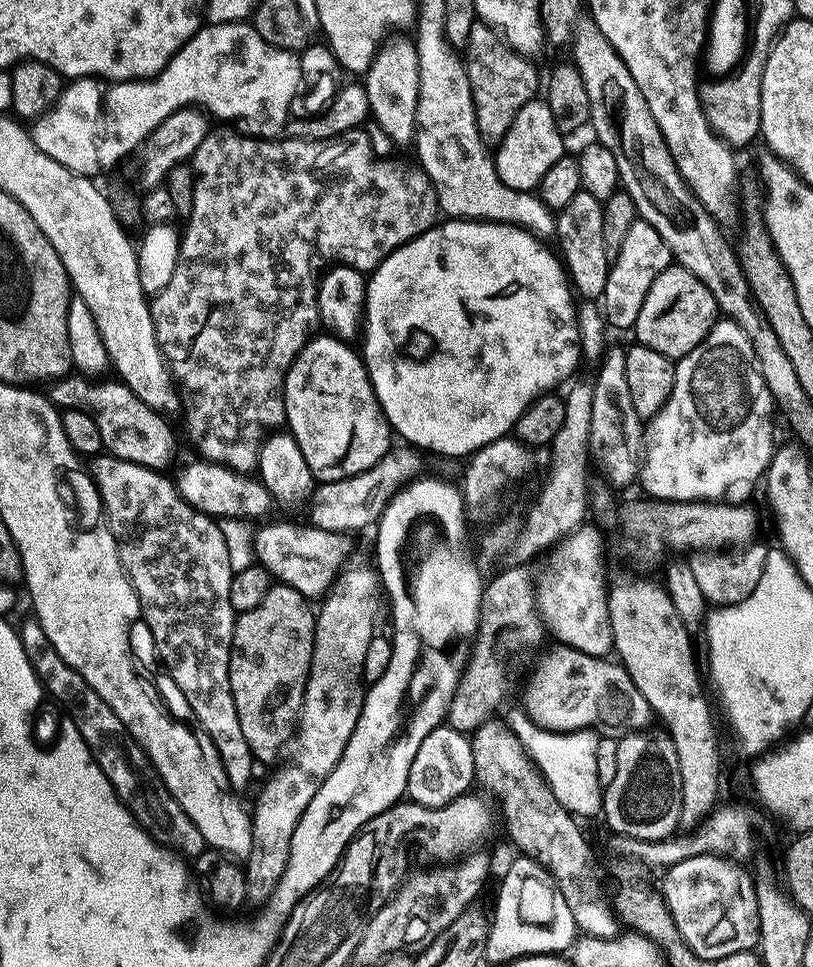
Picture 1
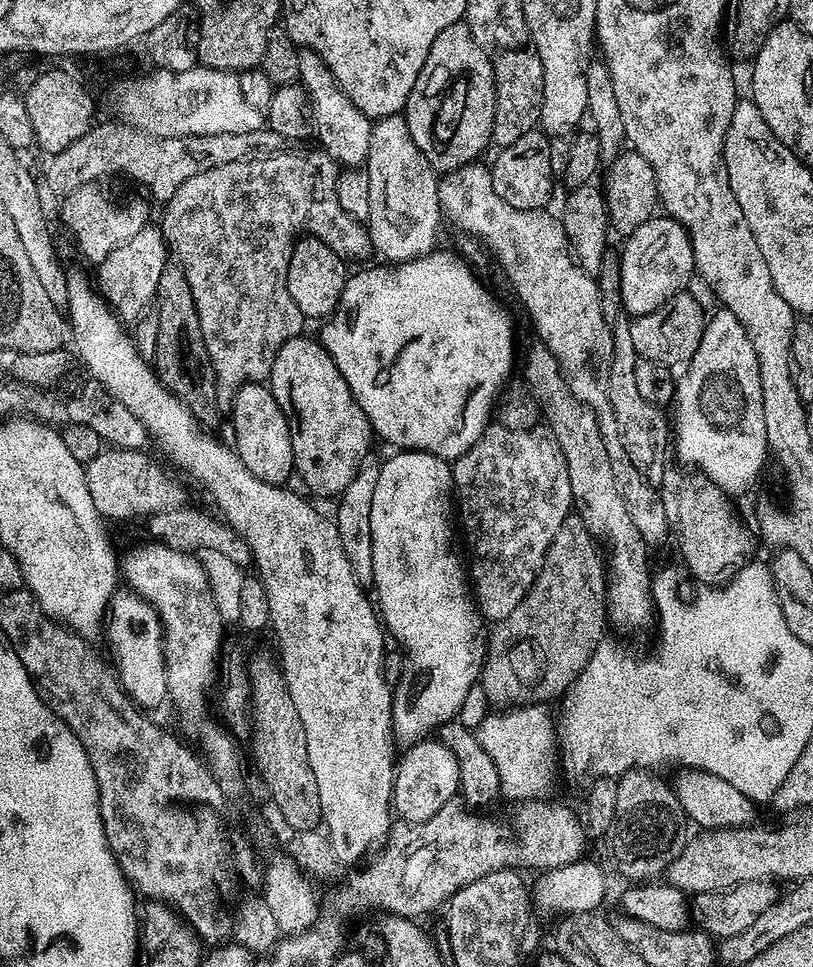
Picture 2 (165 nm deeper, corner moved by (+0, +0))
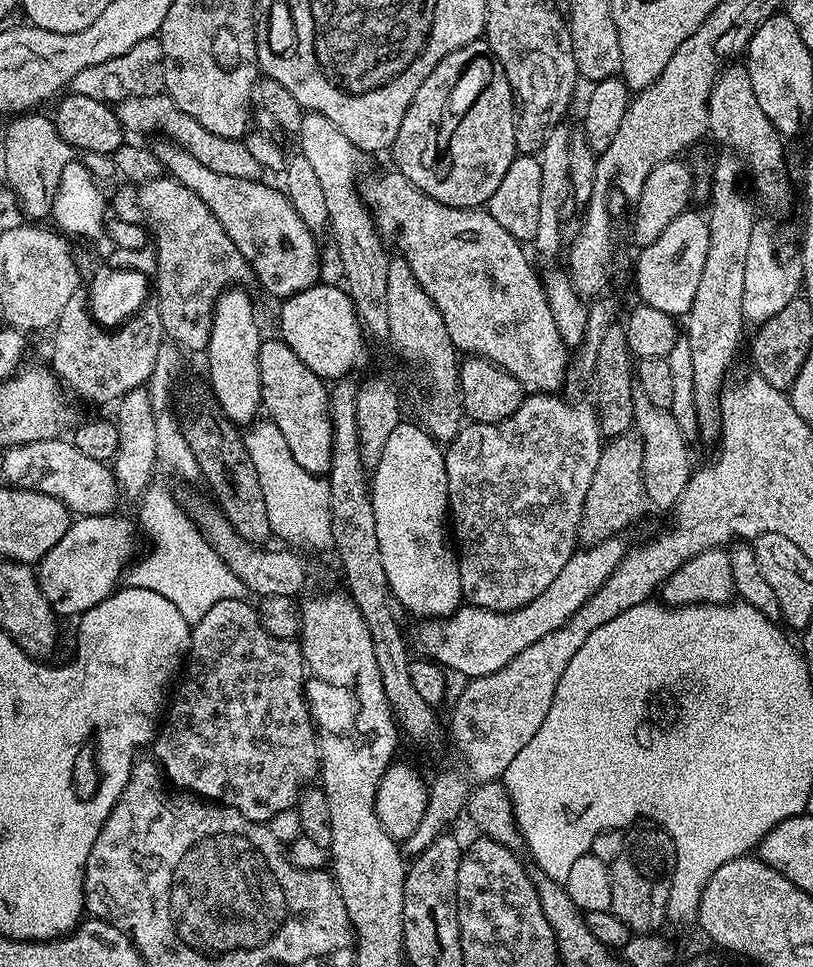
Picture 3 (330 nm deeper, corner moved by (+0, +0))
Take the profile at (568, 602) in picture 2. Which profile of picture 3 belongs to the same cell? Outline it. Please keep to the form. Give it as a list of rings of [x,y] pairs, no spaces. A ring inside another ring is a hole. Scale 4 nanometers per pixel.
[[[629,430],[611,437],[601,447],[598,466],[594,470],[594,479],[590,481],[590,490],[586,490],[586,502],[582,506],[582,518],[580,519],[579,539],[584,542],[607,540],[610,536],[623,533],[623,528],[628,528],[644,511],[650,508],[644,475],[642,474],[642,438],[635,430]]]

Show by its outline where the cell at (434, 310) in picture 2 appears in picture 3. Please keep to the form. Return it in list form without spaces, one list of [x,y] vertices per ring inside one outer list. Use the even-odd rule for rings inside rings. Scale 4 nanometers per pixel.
[[[317,282],[313,288],[307,288],[298,294],[287,297],[281,303],[284,305],[280,308],[280,332],[278,332],[278,336],[279,339],[286,342],[286,346],[290,346],[290,350],[294,350],[294,354],[298,354],[298,359],[305,366],[310,366],[310,370],[314,370],[314,374],[318,374],[325,381],[335,382],[352,374],[348,372],[363,366],[364,359],[368,356],[368,348],[364,345],[366,333],[356,313],[354,302],[348,297],[347,291],[343,287],[337,286],[335,288],[332,284],[324,283]]]

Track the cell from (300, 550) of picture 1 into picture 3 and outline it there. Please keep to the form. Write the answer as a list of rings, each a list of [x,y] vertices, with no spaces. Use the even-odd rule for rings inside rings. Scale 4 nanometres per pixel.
[[[120,515],[75,517],[57,546],[39,561],[36,568],[37,581],[43,596],[51,603],[57,615],[79,617],[115,591],[125,568],[133,559],[136,532],[138,536],[135,521]]]

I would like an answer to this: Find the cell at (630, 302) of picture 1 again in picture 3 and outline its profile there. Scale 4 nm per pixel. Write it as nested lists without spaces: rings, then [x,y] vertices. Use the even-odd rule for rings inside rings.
[[[695,210],[678,214],[662,235],[650,246],[639,249],[640,257],[636,260],[636,292],[645,304],[662,310],[662,314],[673,318],[687,317],[690,302],[698,291],[698,281],[702,266],[706,263],[706,250],[710,250],[710,230],[708,221]]]

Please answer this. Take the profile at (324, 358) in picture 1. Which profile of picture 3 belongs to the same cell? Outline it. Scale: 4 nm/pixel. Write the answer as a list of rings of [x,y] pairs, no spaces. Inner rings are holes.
[[[279,338],[261,339],[258,350],[260,402],[267,419],[282,432],[302,469],[315,474],[327,473],[332,461],[332,415],[328,413],[328,393],[325,381],[310,366],[298,359],[298,354]]]

